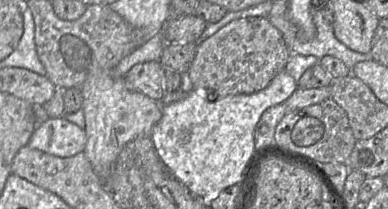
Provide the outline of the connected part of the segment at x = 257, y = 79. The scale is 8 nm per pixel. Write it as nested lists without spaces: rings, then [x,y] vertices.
[[[268,17],[240,18],[232,20],[197,46],[187,72],[193,89],[207,90],[208,101],[214,101],[217,97],[252,94],[264,89],[285,69],[291,54],[282,33]]]

